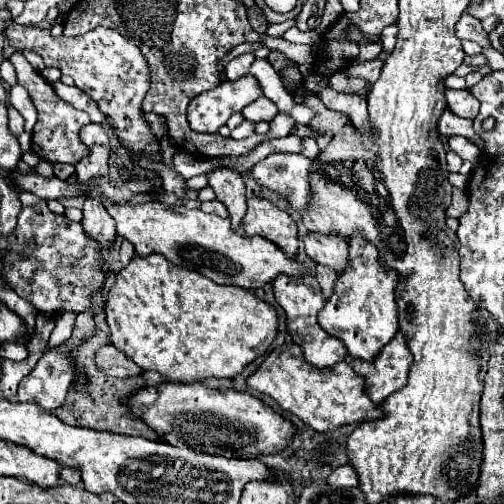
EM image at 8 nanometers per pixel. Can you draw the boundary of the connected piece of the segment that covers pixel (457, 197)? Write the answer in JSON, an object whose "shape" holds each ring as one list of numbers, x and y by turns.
{"shape":[[454,188,454,192,452,192,452,204,448,206,446,214,454,216,454,218,460,218,460,216,466,214,466,210,468,210,468,192,460,190,460,188]]}

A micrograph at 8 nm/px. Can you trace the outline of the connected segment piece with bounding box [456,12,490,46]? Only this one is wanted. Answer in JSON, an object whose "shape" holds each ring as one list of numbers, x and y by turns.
{"shape":[[464,12,456,24,456,36,458,38,466,38,466,40,476,40,480,46,486,46,490,44,488,40,488,34,484,32,482,24,478,18,474,18,472,14]]}

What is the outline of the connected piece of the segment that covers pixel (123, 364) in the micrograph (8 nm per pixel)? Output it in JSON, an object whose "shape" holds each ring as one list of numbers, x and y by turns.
{"shape":[[106,344,98,350,96,354,96,366,108,374,108,376,116,376,116,378,134,378,142,374,142,368,136,366,130,358,126,358,116,346]]}

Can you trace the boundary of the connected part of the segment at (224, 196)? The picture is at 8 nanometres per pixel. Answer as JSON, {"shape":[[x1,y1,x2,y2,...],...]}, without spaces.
{"shape":[[216,168,212,172,206,172,208,182,212,190,216,192,216,198,228,206,232,228,240,230,240,222,246,214,246,186,244,186,244,174,230,170,230,168]]}

